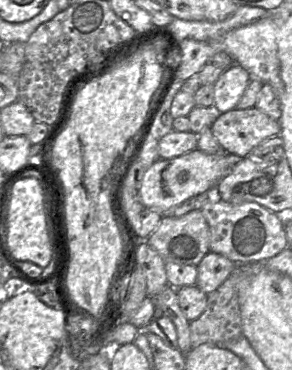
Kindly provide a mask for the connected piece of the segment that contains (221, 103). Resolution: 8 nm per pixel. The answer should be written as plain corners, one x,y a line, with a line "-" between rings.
235,63
225,69
214,83
214,106
222,113
236,108
251,75

